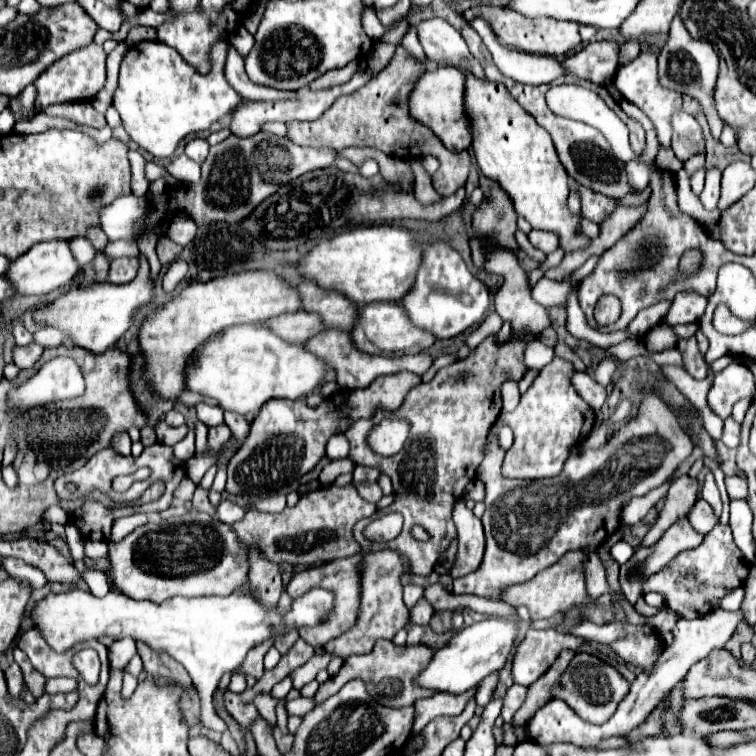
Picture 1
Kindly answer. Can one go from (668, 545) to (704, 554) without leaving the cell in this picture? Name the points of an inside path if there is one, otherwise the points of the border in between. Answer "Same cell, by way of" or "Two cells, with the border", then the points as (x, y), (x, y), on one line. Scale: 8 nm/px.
Two cells, with the border (644, 582), (653, 575), (656, 575), (660, 570), (663, 570), (663, 567), (666, 567), (680, 552), (700, 546), (704, 538)

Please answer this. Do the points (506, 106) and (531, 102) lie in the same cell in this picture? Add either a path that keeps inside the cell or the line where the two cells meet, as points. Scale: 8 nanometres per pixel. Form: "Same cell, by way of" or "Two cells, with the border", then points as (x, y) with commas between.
Two cells, with the border (487, 79), (503, 84), (512, 95), (512, 98), (526, 112), (529, 112), (542, 128), (548, 131), (556, 147), (560, 162), (568, 173)

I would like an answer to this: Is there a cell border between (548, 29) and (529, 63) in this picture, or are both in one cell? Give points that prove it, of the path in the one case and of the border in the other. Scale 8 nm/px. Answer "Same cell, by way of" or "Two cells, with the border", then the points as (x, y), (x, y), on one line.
Two cells, with the border (489, 24), (503, 45), (528, 52), (528, 54), (557, 58)

